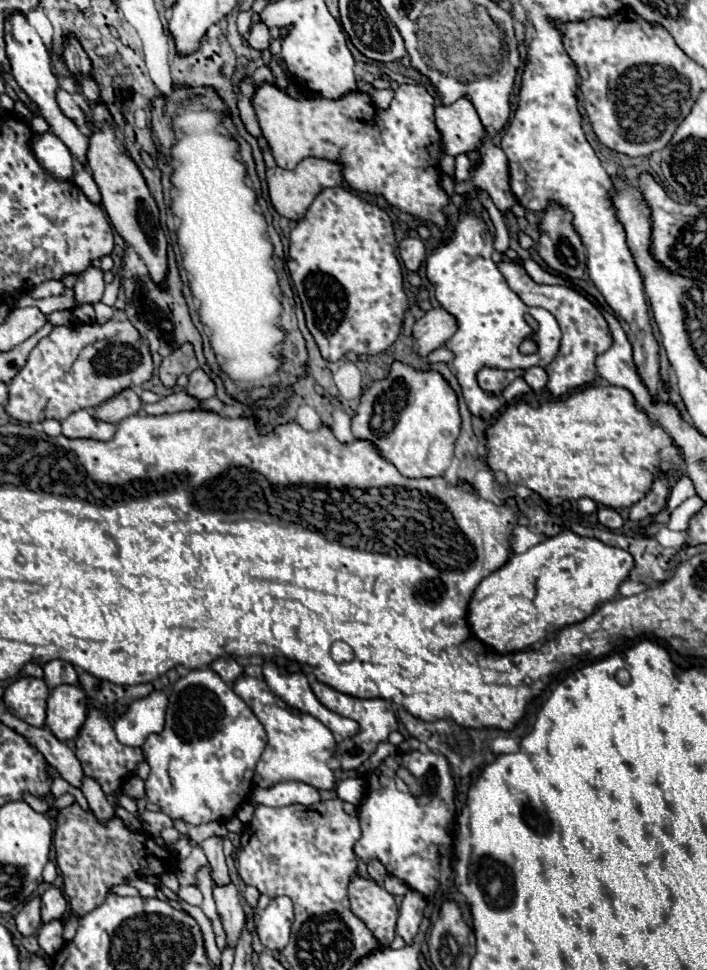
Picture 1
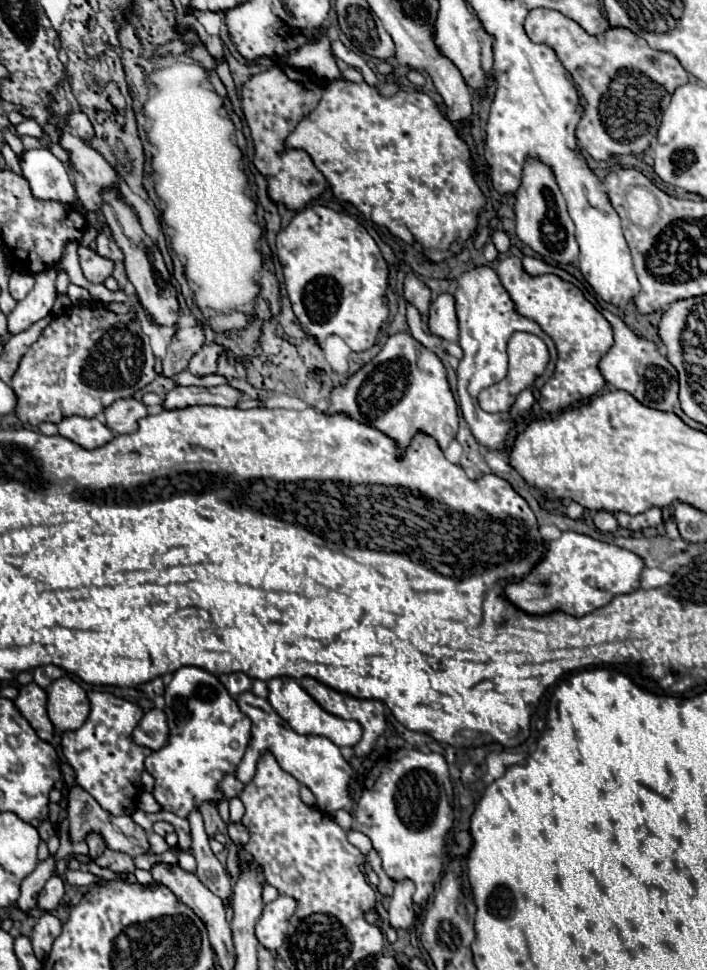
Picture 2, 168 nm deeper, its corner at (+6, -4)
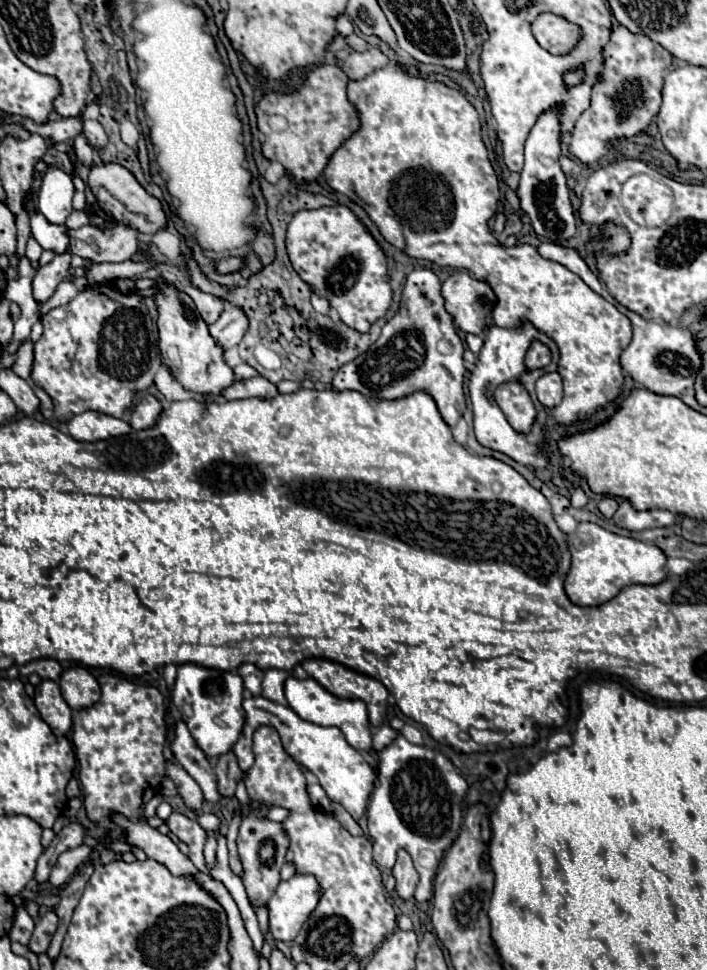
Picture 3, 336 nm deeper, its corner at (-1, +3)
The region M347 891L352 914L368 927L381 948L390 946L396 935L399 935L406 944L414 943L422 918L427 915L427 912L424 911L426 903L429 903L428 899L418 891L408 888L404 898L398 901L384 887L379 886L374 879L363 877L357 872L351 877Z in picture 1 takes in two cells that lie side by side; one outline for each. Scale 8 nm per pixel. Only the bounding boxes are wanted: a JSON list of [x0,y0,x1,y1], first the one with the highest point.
[[347,872,399,948],[396,888,429,944]]

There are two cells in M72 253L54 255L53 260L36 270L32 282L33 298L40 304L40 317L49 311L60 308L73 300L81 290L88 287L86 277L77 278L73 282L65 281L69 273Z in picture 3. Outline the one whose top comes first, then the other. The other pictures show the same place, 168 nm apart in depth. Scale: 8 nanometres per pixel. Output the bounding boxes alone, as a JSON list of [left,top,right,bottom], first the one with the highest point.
[[32,252,71,304],[40,277,88,317]]

